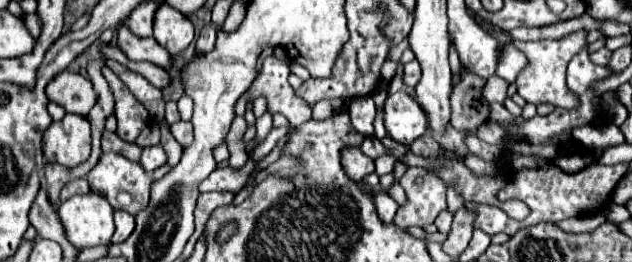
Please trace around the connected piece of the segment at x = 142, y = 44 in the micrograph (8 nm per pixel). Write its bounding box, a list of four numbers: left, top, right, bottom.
[116,25,172,69]

